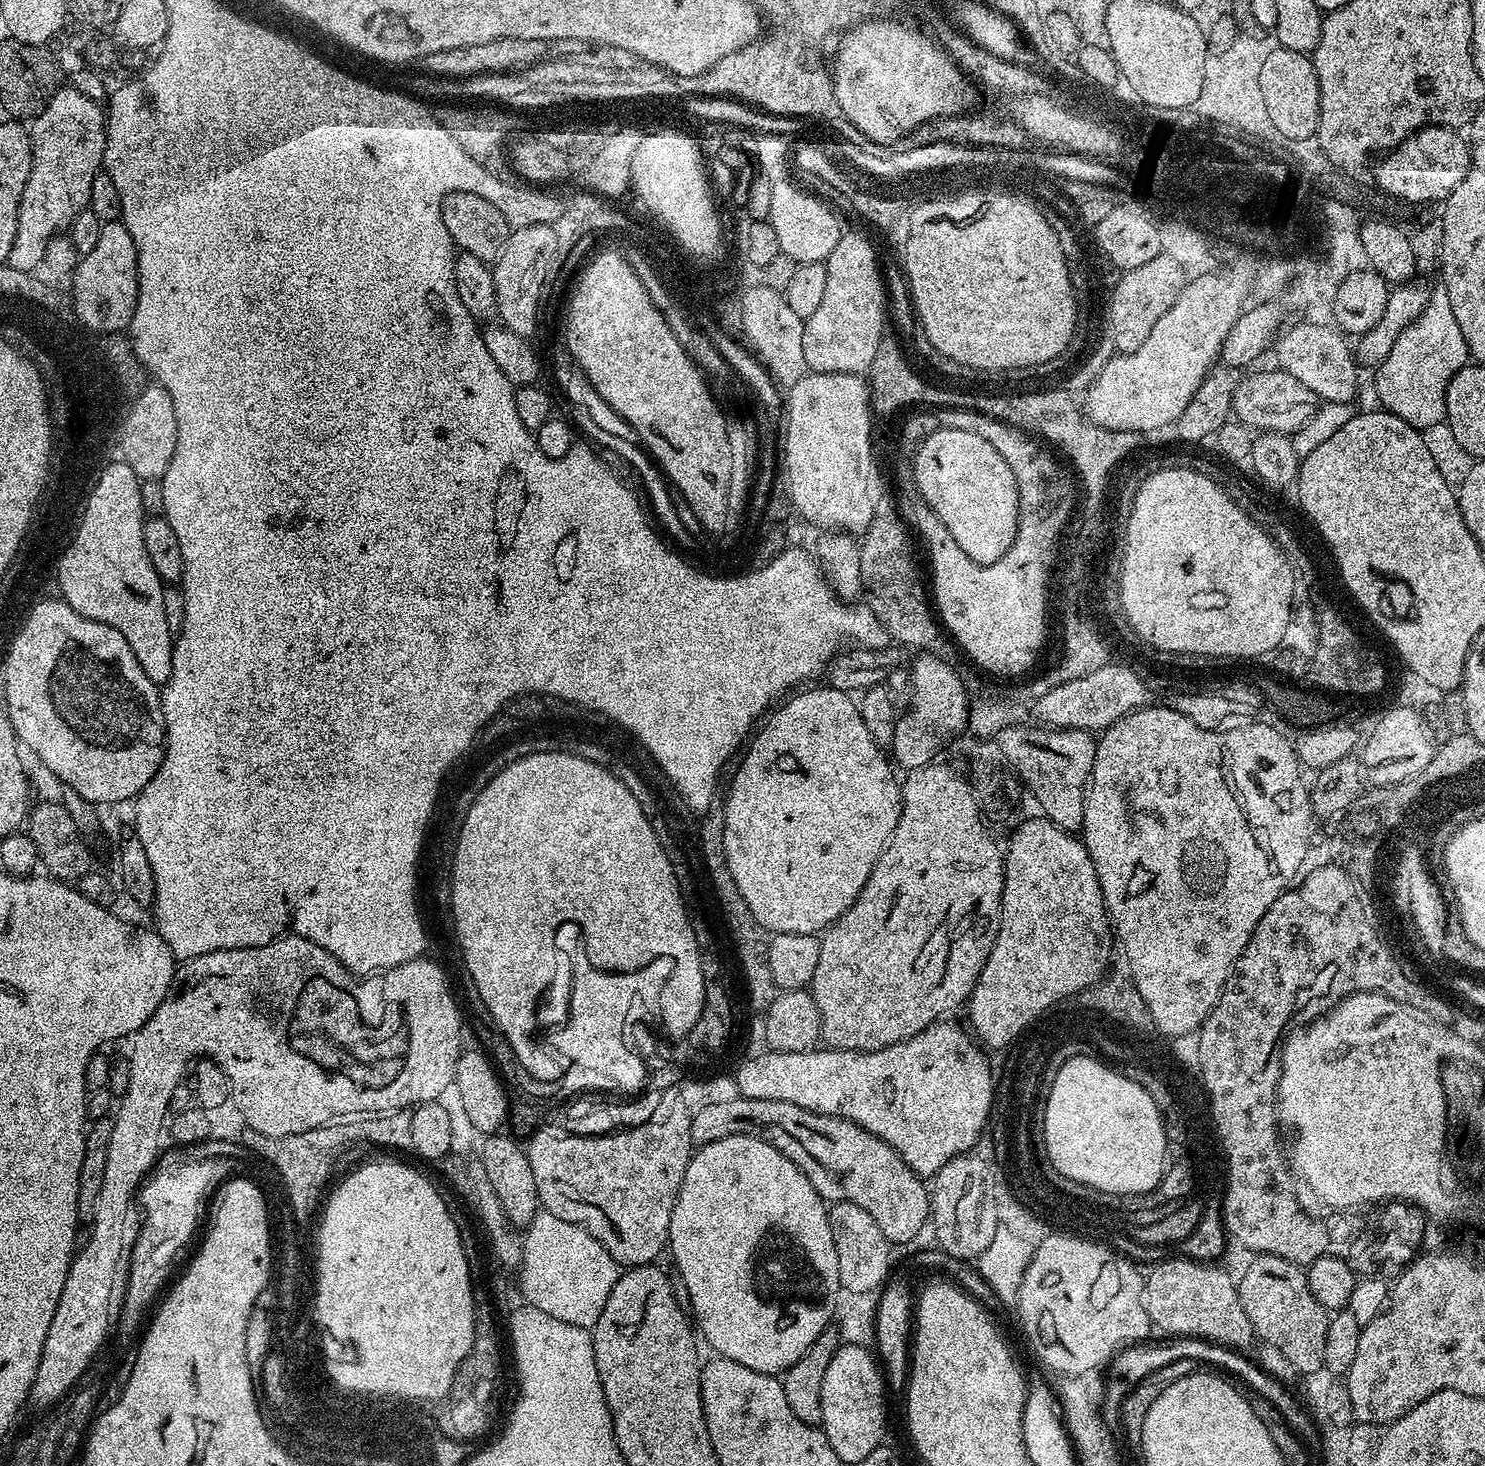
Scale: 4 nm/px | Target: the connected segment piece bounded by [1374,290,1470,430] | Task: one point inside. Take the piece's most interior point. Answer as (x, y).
(1433, 347)

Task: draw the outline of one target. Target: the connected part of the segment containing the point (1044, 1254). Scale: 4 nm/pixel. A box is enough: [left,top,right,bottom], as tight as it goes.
[1014,1234,1154,1378]

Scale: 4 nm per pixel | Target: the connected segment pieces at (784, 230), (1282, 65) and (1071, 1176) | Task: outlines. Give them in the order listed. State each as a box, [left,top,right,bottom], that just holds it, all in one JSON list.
[[767,179,842,265],[1258,46,1320,141],[1044,1055,1166,1196]]

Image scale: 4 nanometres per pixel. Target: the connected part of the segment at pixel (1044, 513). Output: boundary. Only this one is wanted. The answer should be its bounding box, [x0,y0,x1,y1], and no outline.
[904,416,1074,676]

